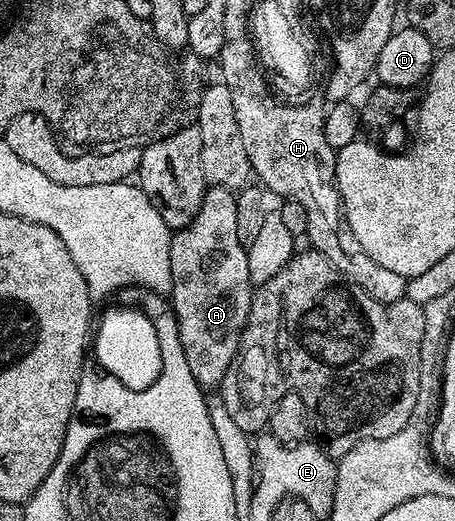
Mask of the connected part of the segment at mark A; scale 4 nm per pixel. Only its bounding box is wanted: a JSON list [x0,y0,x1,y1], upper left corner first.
[170,186,254,388]

